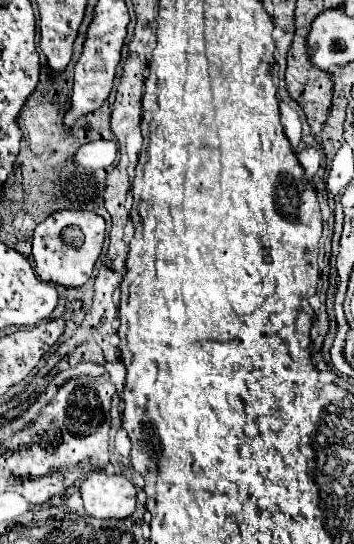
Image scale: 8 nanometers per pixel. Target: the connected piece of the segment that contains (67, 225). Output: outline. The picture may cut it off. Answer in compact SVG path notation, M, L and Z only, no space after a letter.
M56 211L46 217L36 227L32 241L32 255L40 279L64 287L84 285L90 279L94 263L102 251L104 229L104 219L92 211Z

